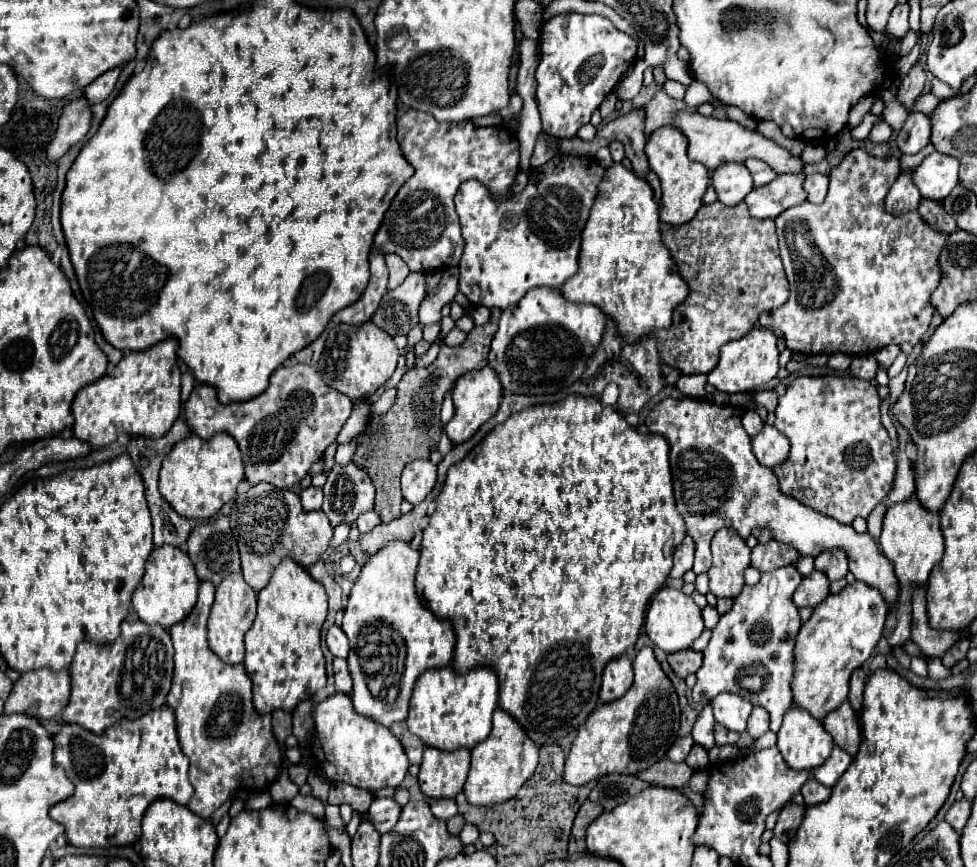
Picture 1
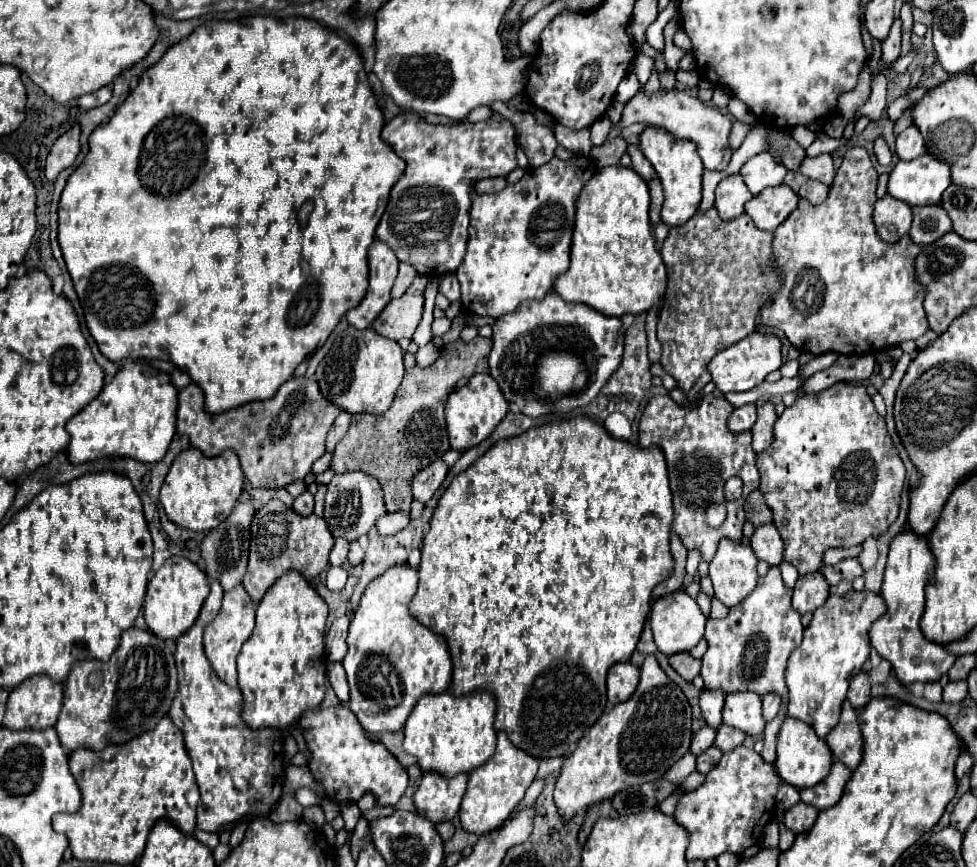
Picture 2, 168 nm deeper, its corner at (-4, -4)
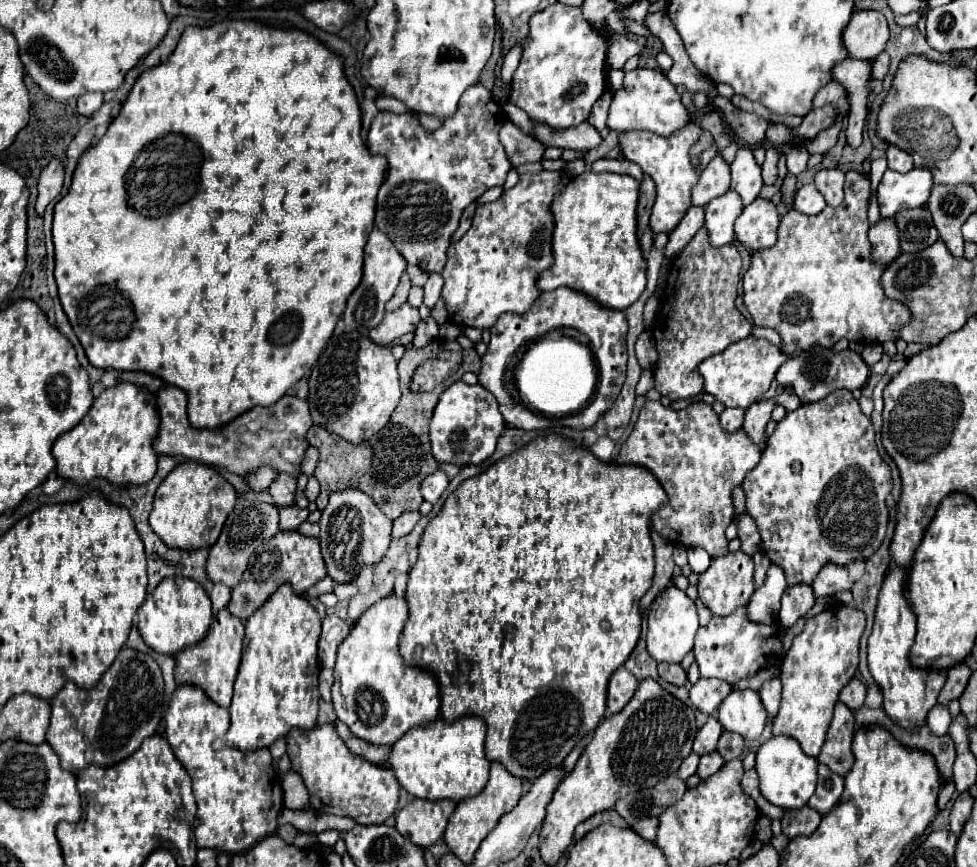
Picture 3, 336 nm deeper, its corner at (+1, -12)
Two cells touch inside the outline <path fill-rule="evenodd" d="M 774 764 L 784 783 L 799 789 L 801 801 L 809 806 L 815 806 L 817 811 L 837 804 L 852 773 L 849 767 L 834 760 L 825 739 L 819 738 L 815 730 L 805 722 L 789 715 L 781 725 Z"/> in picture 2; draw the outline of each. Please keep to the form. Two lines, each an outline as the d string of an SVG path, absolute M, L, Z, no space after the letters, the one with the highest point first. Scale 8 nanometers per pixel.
M787 715L781 725L774 761L777 773L784 783L799 790L814 786L828 776L833 761L834 756L825 739L819 738L815 730L805 722Z
M834 760L828 776L824 780L814 786L799 790L801 801L809 806L815 806L817 811L831 808L840 800L851 773L849 767Z

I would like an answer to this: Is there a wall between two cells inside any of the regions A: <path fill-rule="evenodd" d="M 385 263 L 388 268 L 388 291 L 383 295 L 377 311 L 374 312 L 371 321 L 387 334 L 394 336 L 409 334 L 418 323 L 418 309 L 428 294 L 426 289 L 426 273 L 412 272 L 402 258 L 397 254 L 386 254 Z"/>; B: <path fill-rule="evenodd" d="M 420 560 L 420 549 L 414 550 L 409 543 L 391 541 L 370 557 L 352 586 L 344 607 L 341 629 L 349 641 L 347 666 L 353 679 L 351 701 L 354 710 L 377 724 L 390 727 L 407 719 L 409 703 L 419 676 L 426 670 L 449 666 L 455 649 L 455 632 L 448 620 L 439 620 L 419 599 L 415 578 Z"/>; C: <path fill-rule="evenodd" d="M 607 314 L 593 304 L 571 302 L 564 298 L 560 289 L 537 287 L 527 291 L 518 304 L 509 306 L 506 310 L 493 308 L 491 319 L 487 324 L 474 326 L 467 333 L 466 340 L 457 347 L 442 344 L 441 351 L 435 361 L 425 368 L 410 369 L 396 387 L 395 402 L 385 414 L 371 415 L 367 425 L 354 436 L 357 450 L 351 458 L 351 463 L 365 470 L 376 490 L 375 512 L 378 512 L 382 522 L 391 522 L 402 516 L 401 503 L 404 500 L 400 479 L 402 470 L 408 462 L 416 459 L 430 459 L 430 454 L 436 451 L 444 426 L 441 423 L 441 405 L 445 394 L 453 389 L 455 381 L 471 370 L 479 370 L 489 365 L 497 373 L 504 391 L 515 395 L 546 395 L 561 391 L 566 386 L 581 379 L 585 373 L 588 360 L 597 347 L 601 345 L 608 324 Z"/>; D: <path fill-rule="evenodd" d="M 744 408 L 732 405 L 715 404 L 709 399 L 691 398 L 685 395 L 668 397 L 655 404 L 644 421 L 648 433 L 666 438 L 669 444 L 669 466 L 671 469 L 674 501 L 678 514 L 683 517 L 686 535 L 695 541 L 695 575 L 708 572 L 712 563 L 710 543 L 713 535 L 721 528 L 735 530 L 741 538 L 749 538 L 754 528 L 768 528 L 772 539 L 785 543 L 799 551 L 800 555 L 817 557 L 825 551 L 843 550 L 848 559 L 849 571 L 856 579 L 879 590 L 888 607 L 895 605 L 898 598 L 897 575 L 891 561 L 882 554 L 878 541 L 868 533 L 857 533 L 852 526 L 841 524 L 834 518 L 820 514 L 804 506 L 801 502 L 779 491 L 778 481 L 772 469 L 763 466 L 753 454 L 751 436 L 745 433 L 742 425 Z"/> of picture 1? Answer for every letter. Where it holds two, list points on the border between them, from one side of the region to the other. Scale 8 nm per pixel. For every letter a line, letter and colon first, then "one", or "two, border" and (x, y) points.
A: two, border (411, 271), (396, 287), (388, 291)
B: one
C: two, border (501, 311), (497, 329), (486, 355), (487, 364)
D: one

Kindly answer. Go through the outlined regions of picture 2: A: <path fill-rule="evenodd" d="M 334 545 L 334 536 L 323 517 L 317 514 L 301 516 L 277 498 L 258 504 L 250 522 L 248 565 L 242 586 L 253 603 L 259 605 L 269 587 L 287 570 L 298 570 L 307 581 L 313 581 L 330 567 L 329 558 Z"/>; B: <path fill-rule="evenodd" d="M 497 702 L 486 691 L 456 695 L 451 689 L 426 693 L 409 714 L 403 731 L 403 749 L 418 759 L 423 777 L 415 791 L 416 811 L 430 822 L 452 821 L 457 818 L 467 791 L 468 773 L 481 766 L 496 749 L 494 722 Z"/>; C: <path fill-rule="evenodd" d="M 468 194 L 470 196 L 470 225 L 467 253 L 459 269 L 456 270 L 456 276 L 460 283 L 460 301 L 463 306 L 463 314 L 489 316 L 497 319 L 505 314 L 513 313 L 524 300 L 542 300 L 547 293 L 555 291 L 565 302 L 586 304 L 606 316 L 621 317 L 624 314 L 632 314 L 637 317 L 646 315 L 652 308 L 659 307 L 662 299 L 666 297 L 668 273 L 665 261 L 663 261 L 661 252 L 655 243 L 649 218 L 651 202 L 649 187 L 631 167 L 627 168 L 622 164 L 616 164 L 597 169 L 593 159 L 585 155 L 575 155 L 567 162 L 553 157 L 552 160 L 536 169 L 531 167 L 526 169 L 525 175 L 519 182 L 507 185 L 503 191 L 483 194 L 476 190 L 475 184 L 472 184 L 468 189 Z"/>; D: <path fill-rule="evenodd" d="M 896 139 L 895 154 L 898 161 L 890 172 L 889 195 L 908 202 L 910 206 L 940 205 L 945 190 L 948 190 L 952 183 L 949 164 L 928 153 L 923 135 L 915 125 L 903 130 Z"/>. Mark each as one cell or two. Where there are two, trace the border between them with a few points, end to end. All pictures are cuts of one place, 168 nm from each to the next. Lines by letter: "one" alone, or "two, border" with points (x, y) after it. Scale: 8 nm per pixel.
A: one
B: two, border (424, 773), (434, 770), (449, 777), (460, 772), (467, 773)
C: two, border (598, 169), (578, 194), (569, 253), (569, 265), (553, 282), (554, 290)
D: two, border (927, 153), (925, 152), (910, 160), (898, 160)

